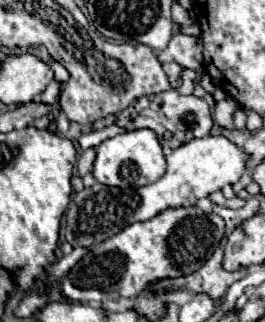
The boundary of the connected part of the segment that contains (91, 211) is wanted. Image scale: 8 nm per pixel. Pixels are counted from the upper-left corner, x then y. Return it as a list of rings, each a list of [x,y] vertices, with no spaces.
[[[225,136],[193,138],[193,142],[179,146],[167,156],[167,172],[149,186],[121,190],[97,182],[95,186],[77,192],[65,216],[65,238],[73,248],[91,248],[95,242],[101,242],[121,232],[125,226],[149,220],[167,208],[193,206],[199,198],[205,198],[211,192],[221,190],[225,184],[235,184],[243,176],[247,160],[249,154],[245,154],[237,144],[233,144]]]

